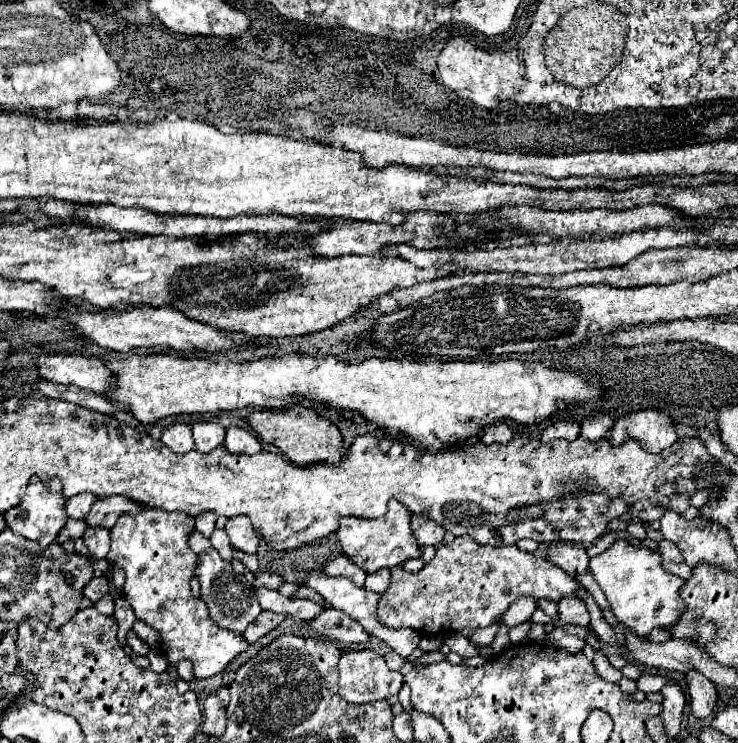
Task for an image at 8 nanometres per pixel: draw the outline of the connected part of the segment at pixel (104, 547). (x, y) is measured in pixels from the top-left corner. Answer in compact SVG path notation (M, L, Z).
M89 527L83 535L83 541L85 541L85 547L89 549L89 555L101 559L109 551L109 529Z

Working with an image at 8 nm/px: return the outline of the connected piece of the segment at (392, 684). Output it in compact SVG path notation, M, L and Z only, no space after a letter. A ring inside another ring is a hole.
M347 649L339 661L339 693L343 699L355 705L371 703L377 699L389 699L397 695L403 687L403 675L399 671L391 671L383 657L371 649Z

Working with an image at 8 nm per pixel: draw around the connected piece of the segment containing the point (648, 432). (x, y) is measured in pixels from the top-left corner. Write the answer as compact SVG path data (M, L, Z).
M637 411L617 419L613 425L609 443L613 447L621 445L627 437L641 439L649 445L651 453L661 453L665 447L677 441L673 421L661 411Z

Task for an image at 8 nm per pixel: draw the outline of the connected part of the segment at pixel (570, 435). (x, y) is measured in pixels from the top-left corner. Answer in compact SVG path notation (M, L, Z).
M567 421L567 423L557 423L557 425L551 425L549 429L545 429L543 441L551 441L555 437L563 437L567 441L573 441L579 437L579 425Z

